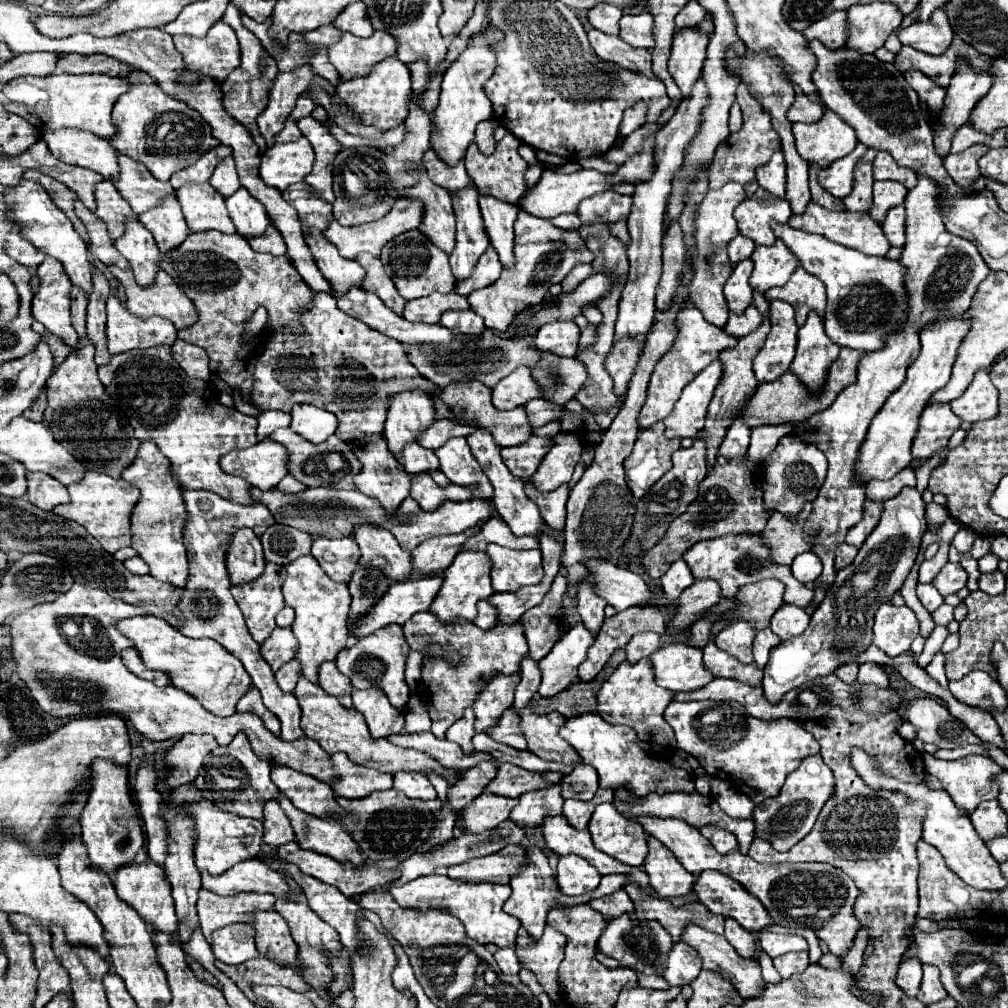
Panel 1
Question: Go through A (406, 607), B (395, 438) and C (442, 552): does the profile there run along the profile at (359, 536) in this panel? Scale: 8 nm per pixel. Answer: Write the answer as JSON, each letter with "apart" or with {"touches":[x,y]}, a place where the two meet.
{"A":{"touches":[405,579]},"B":"apart","C":{"touches":[411,564]}}

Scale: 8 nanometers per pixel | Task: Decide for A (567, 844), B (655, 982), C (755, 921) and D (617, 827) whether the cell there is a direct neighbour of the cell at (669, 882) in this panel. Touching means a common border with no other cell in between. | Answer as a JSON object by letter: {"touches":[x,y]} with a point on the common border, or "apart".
{"A":{"touches":[648,880]},"B":"apart","C":{"touches":[693,883]},"D":{"touches":[647,850]}}

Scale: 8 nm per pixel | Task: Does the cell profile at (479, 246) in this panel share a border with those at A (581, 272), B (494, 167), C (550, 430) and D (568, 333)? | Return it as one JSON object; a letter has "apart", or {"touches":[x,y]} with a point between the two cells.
{"A":"apart","B":{"touches":[476,187]},"C":"apart","D":"apart"}

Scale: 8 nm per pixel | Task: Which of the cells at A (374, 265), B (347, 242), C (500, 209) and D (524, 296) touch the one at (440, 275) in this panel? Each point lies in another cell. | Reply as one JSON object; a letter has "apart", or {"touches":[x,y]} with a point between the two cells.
{"A":{"touches":[391,279]},"B":{"touches":[382,247]},"C":"apart","D":"apart"}

